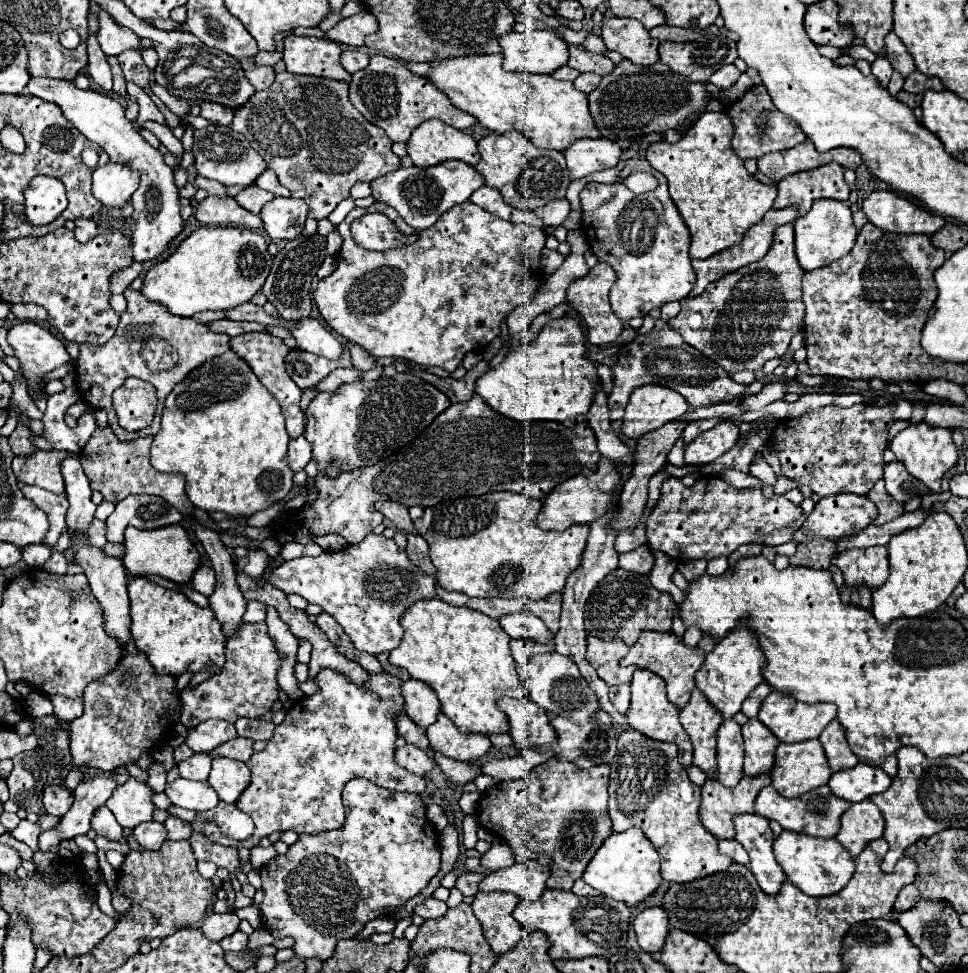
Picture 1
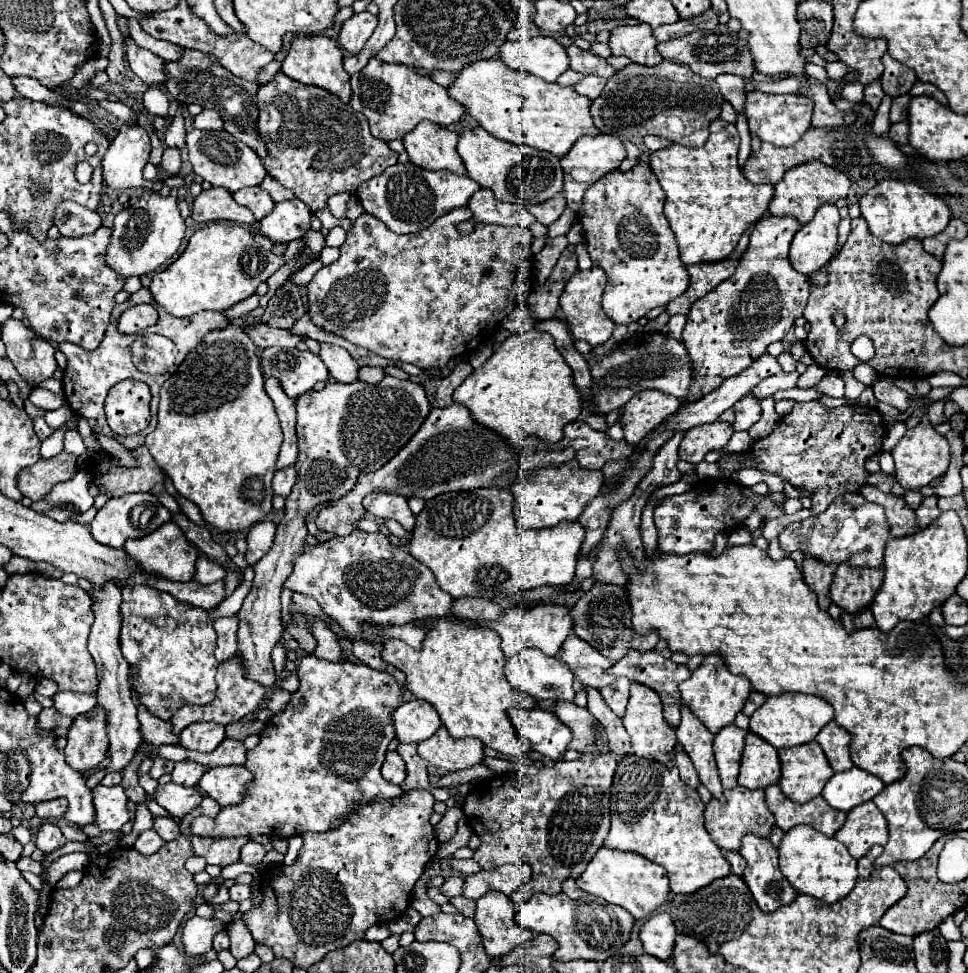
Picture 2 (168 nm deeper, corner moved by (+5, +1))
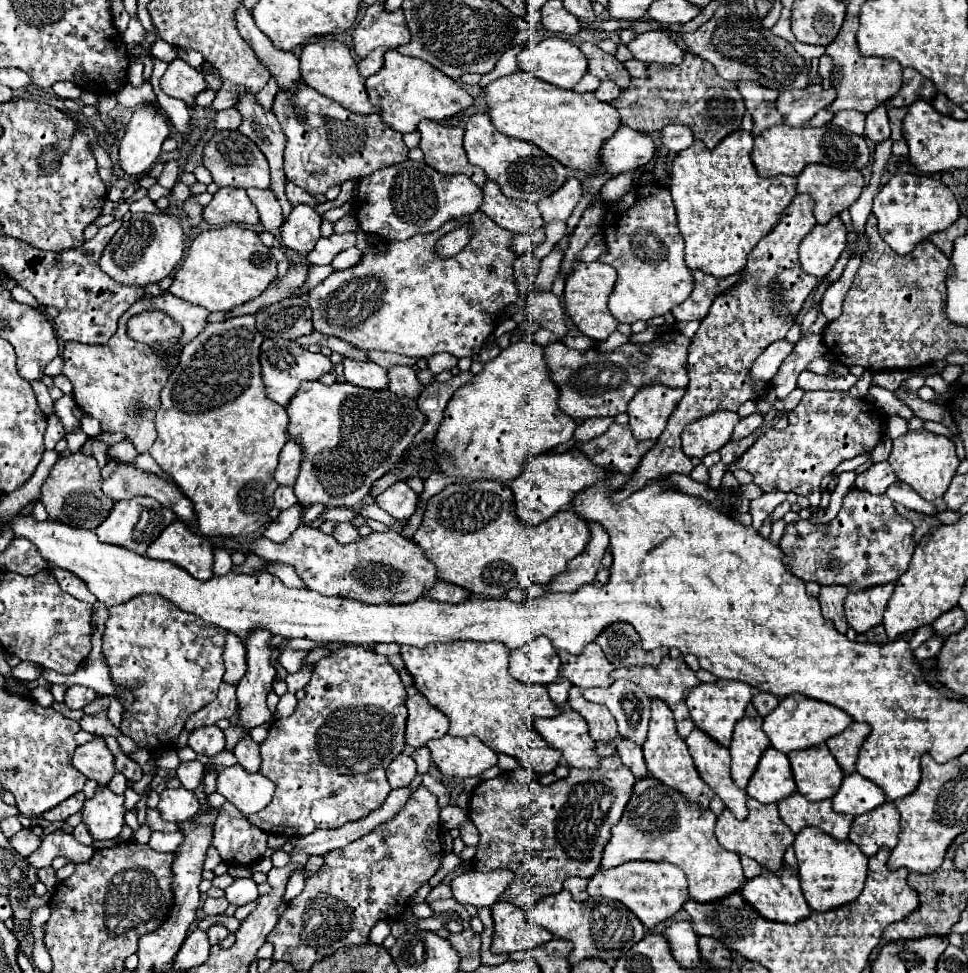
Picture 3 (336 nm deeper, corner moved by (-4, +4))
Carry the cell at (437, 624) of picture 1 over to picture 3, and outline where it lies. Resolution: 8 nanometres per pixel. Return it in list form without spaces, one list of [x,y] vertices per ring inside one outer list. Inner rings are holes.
[[[463,640],[429,644],[427,648],[401,646],[401,656],[415,680],[415,688],[449,718],[451,736],[477,736],[497,754],[509,754],[537,774],[557,768],[561,752],[547,746],[539,732],[535,732],[533,718],[557,716],[559,708],[547,696],[545,686],[523,684],[509,676],[509,650],[505,644]]]

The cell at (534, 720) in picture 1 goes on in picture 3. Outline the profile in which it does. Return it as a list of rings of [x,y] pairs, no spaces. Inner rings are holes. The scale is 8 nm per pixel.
[[[563,708],[559,716],[537,718],[535,726],[543,740],[559,750],[569,766],[597,768],[599,756],[591,742],[585,720],[571,708]]]

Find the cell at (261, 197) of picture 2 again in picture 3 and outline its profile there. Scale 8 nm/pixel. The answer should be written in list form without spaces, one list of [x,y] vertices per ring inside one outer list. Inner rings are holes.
[[[247,188],[247,194],[251,198],[251,202],[257,206],[259,216],[261,216],[261,224],[265,226],[265,230],[273,232],[281,226],[283,222],[283,212],[279,208],[279,200],[275,200],[273,192],[267,190],[259,190],[259,188]]]

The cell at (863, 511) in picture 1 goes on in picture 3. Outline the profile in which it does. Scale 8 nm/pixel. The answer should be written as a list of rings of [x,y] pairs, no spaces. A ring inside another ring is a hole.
[[[853,488],[829,524],[811,524],[799,520],[785,526],[779,548],[785,552],[785,562],[793,574],[801,580],[815,580],[817,584],[845,584],[851,590],[877,586],[885,582],[897,582],[897,578],[909,568],[915,548],[913,526],[893,506],[893,502],[881,494],[873,496],[859,488]]]

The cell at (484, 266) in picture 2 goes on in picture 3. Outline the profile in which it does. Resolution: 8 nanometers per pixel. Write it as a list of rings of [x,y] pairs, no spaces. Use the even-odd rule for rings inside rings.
[[[473,212],[445,222],[431,234],[419,234],[411,240],[387,240],[385,250],[373,246],[361,256],[357,266],[335,270],[329,278],[309,292],[309,306],[313,310],[313,328],[317,332],[341,338],[361,350],[381,350],[413,358],[429,358],[439,352],[449,352],[457,358],[473,356],[483,348],[487,336],[495,330],[495,314],[519,298],[517,280],[513,276],[513,262],[517,254],[511,250],[513,232],[499,228],[483,212]],[[461,224],[473,224],[475,234],[471,242],[451,258],[441,258],[435,250],[441,236]]]

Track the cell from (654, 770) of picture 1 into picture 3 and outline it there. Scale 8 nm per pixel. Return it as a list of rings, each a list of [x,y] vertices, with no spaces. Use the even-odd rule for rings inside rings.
[[[647,776],[635,782],[625,814],[611,830],[611,840],[605,846],[601,868],[613,868],[629,860],[671,862],[683,868],[689,880],[689,896],[693,900],[713,902],[717,898],[723,898],[739,890],[745,882],[745,876],[739,856],[735,852],[725,850],[717,842],[713,832],[715,820],[717,816],[709,808],[703,810],[699,808],[699,804],[687,804],[681,792],[675,792],[675,788],[667,788],[661,780]]]

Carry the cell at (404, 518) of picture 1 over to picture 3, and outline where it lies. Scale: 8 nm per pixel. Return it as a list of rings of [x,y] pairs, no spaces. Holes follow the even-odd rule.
[[[395,482],[375,498],[375,504],[397,520],[409,520],[417,510],[417,494],[407,486],[407,482]]]

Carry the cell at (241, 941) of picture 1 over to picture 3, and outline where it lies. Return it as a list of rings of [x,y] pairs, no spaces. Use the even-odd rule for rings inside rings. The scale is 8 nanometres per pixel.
[[[211,926],[207,930],[207,934],[209,934],[209,942],[211,944],[219,944],[221,940],[225,940],[229,936],[229,930],[225,926]]]

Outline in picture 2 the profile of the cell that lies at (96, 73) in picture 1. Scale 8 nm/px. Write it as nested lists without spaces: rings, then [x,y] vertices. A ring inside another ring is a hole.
[[[122,125],[112,139],[104,159],[104,181],[110,189],[128,191],[144,187],[144,165],[150,157],[150,135],[140,125]]]

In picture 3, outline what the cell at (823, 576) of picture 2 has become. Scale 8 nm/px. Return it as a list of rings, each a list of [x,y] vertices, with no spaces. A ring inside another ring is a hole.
[[[837,584],[835,586],[821,586],[821,592],[819,592],[819,602],[821,602],[823,616],[833,620],[835,628],[839,632],[847,630],[847,620],[845,620],[845,614],[843,614],[845,594],[847,594],[847,588],[837,586]]]

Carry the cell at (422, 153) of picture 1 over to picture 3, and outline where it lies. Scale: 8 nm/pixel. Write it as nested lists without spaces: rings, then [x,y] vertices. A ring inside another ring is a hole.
[[[423,120],[417,130],[421,132],[419,148],[423,150],[423,158],[431,168],[441,174],[467,174],[477,186],[485,184],[485,172],[469,164],[465,156],[463,128]]]

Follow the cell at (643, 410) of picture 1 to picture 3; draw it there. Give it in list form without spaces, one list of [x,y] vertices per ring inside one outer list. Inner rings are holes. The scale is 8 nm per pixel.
[[[663,384],[645,386],[643,392],[639,392],[639,396],[635,396],[627,408],[633,436],[639,440],[657,440],[683,394],[685,390],[669,388]]]

